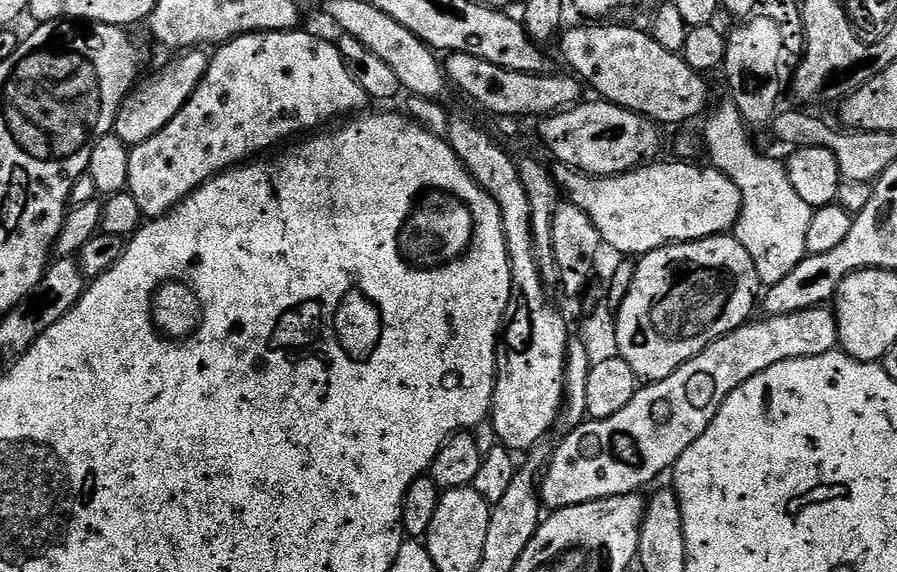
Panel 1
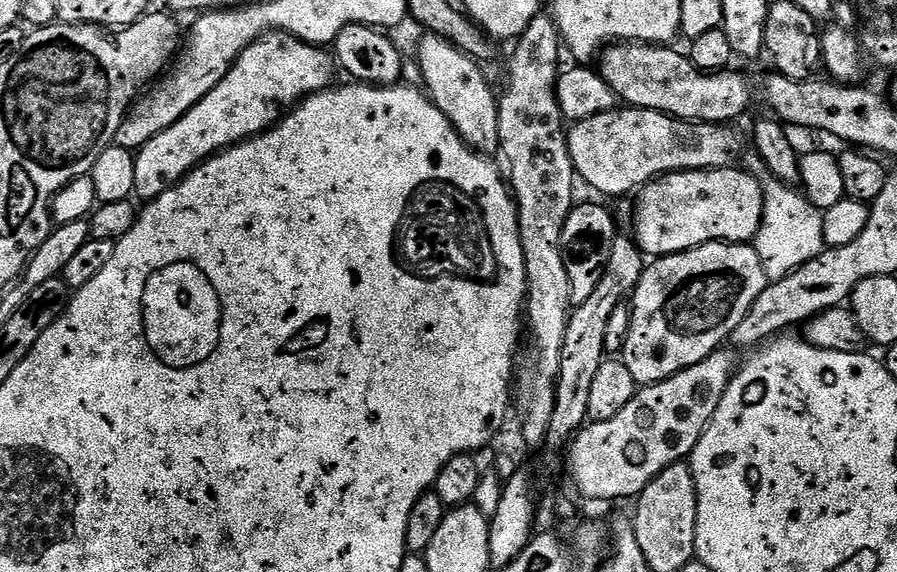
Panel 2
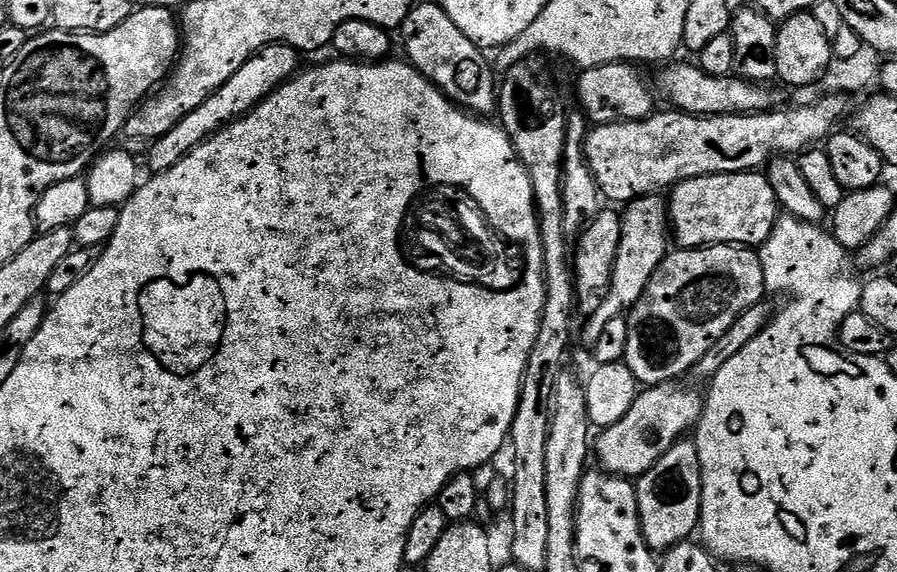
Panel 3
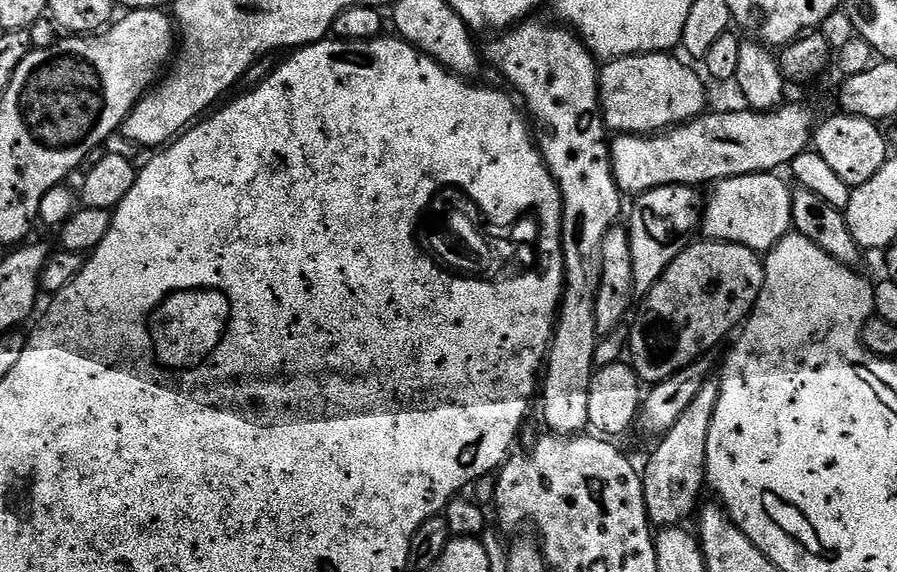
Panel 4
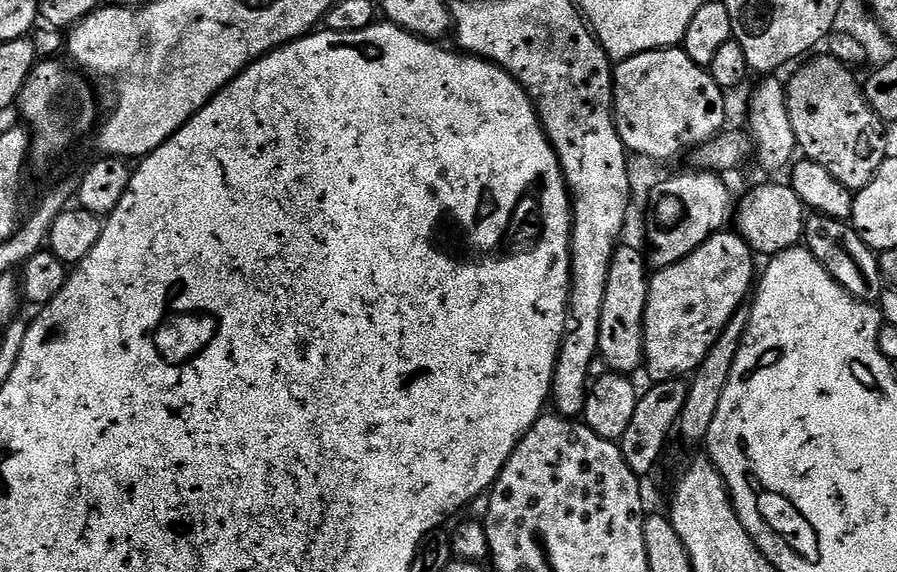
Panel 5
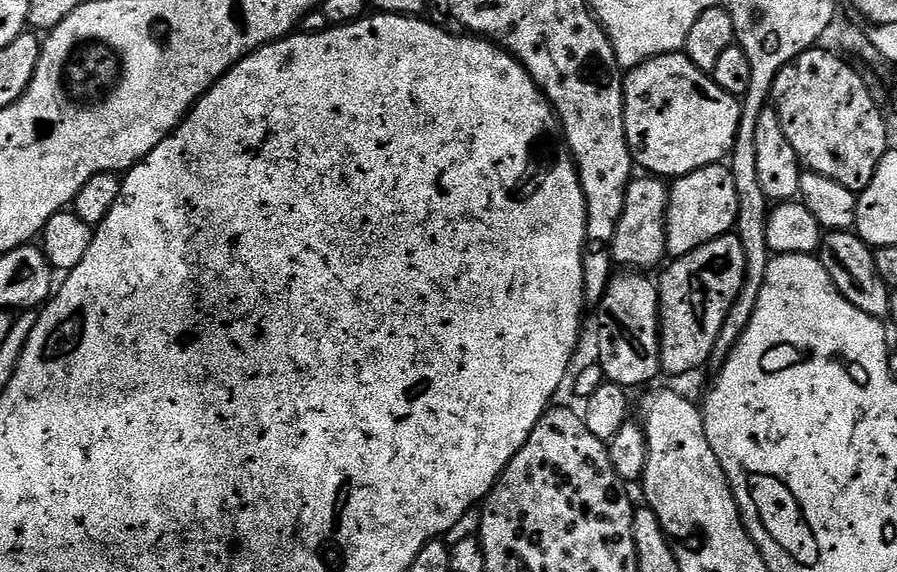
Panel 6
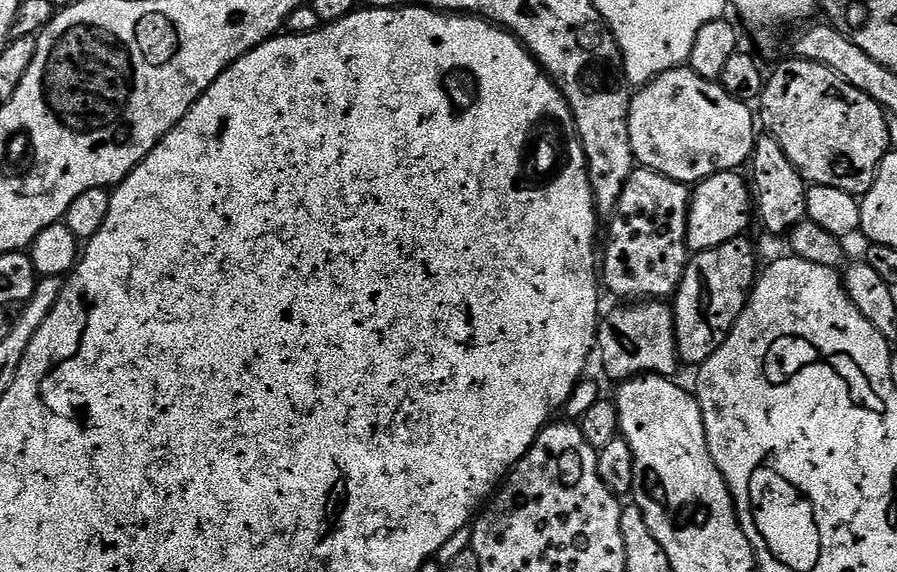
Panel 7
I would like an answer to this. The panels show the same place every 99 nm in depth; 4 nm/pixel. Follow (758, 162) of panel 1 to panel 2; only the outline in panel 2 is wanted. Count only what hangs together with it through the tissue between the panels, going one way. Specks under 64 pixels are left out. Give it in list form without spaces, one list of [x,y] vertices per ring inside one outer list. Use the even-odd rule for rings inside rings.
[[[768,178],[763,181],[763,186],[764,213],[754,247],[758,258],[764,264],[764,273],[769,281],[773,281],[818,258],[821,252],[825,251],[822,234],[824,214],[808,201],[803,191],[797,190],[791,184]]]

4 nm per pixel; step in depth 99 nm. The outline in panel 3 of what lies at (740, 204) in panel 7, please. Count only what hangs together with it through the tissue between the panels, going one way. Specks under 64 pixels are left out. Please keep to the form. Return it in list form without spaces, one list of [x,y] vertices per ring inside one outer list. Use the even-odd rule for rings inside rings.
[[[660,194],[650,196],[639,196],[637,200],[627,205],[622,212],[622,238],[618,244],[618,258],[614,264],[612,271],[612,281],[610,282],[610,290],[606,294],[606,298],[602,302],[602,306],[598,306],[598,310],[594,310],[588,317],[588,325],[584,328],[584,340],[588,346],[595,345],[602,335],[602,330],[614,318],[624,316],[633,308],[642,298],[642,294],[646,290],[646,286],[650,282],[650,278],[658,270],[658,266],[664,260],[670,251],[670,221],[668,218],[668,206],[665,197]]]

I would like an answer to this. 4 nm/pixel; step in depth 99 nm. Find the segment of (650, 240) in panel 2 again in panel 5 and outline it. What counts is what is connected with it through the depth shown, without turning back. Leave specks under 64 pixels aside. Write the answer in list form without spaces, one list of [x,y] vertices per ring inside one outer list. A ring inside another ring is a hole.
[[[787,183],[760,184],[744,201],[739,201],[734,212],[735,231],[752,249],[753,253],[764,255],[764,258],[777,256],[797,247],[804,238],[806,209],[804,203],[794,194]]]

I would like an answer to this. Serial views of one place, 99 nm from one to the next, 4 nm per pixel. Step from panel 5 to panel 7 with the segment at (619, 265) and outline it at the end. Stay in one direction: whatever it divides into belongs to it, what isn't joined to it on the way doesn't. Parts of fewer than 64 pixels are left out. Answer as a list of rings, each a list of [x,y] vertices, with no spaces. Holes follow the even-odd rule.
[[[644,298],[639,302],[628,302],[625,308],[616,308],[603,317],[598,328],[598,356],[604,359],[604,368],[616,382],[631,380],[633,376],[655,374],[671,377],[678,365],[676,351],[676,313],[671,303],[660,298]]]

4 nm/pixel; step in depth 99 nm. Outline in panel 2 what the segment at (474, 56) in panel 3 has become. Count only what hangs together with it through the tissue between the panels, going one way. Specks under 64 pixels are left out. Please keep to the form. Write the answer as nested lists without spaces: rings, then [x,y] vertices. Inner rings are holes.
[[[424,34],[420,40],[420,72],[424,75],[423,87],[427,95],[436,103],[438,110],[446,114],[456,133],[464,139],[469,148],[492,158],[500,151],[500,105],[497,93],[492,93],[492,88],[480,68],[483,68],[481,61],[474,56],[467,56],[446,38]]]

